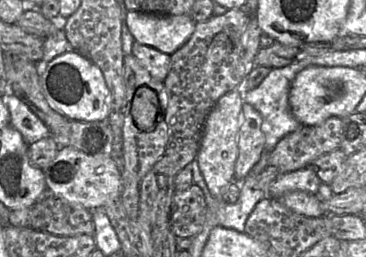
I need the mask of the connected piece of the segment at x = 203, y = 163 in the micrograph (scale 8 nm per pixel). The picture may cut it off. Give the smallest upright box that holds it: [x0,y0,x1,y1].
[197,89,242,200]

